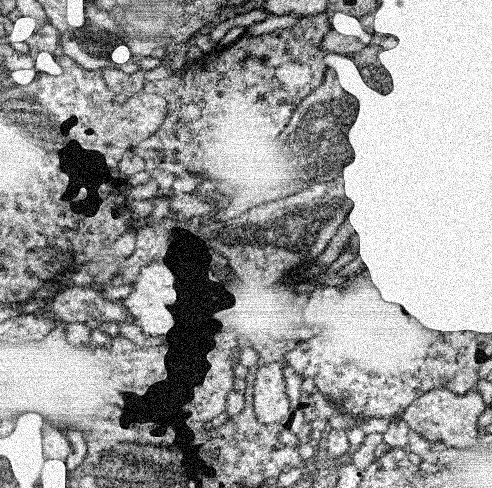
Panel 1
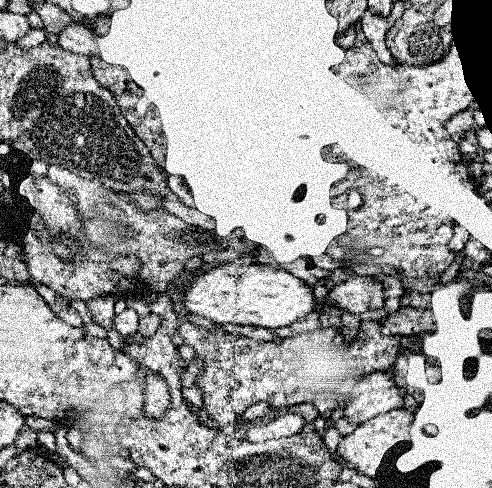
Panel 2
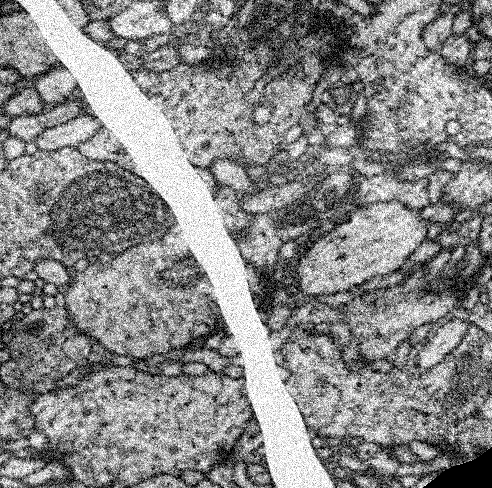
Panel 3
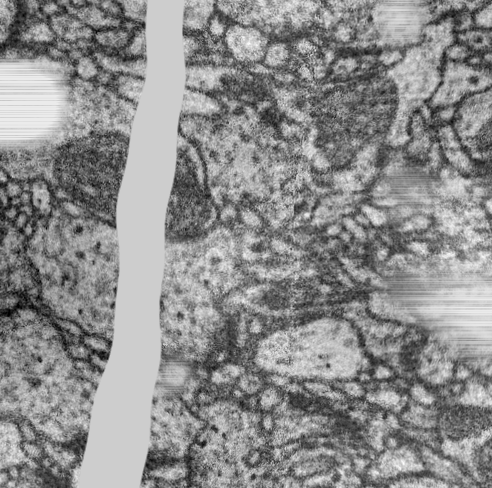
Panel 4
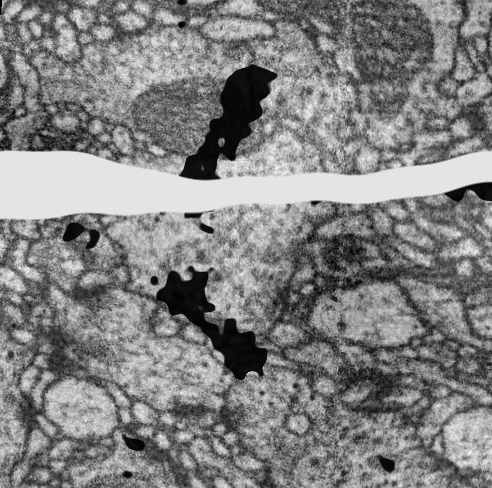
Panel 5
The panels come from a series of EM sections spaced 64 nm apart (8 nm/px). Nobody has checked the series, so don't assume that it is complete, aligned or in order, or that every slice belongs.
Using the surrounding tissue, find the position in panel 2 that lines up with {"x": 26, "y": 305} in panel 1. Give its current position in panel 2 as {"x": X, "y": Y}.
{"x": 399, "y": 294}

